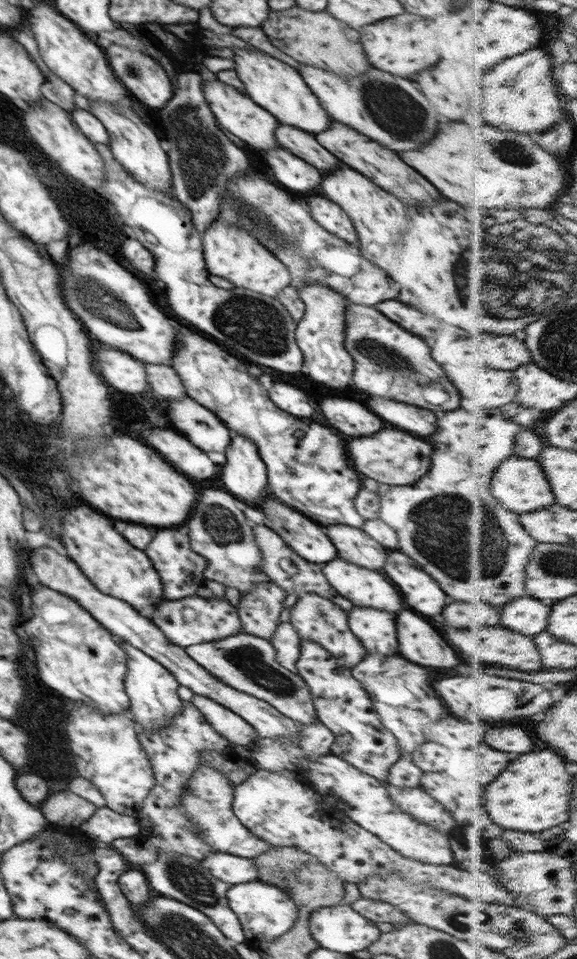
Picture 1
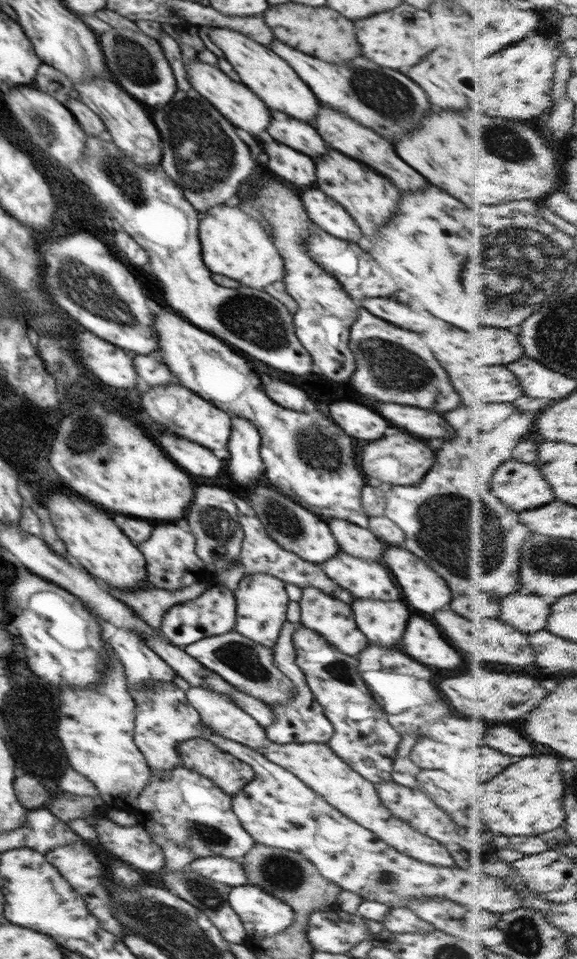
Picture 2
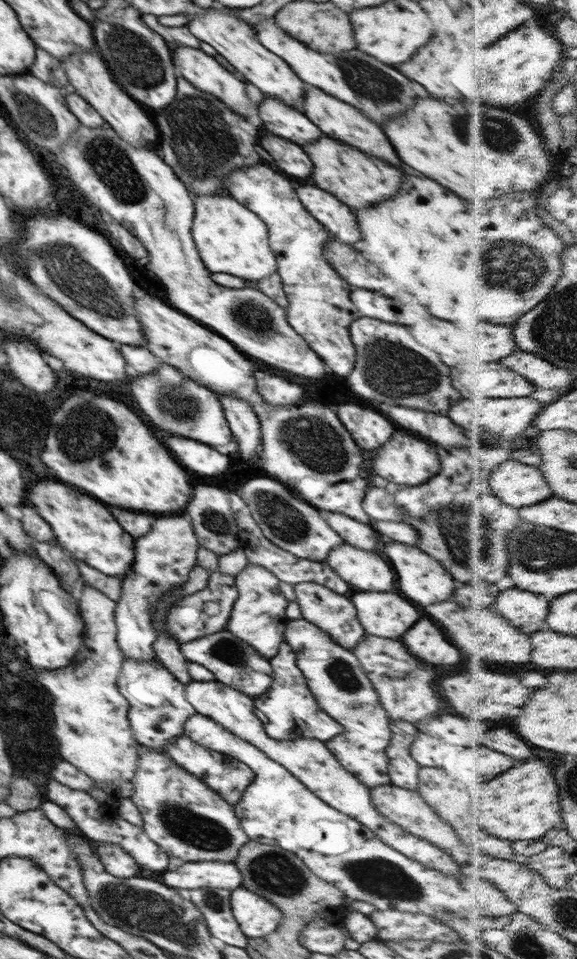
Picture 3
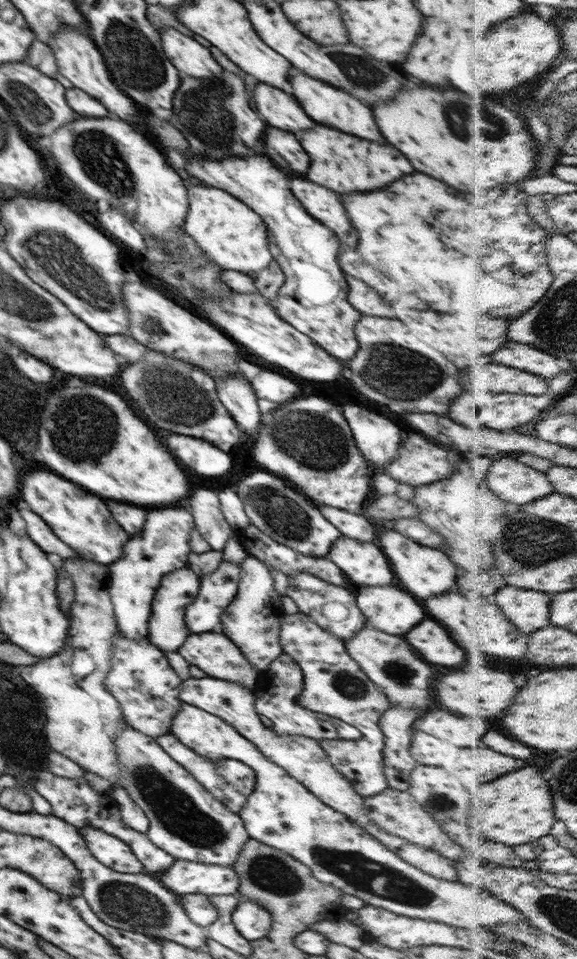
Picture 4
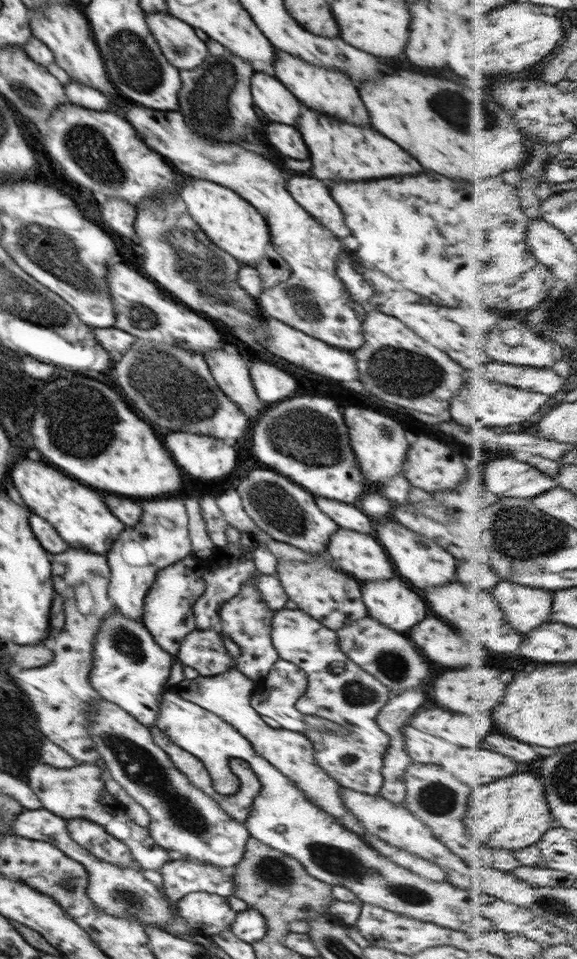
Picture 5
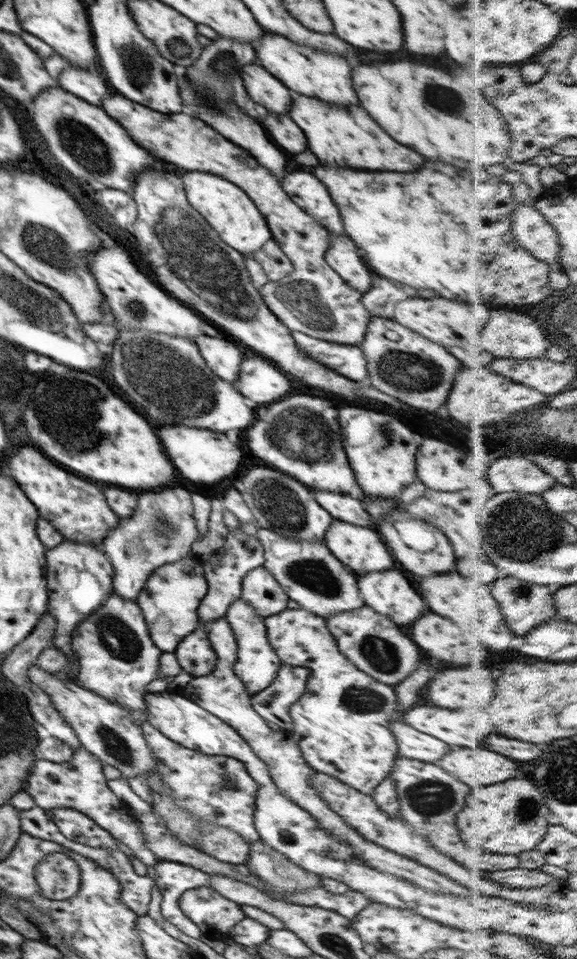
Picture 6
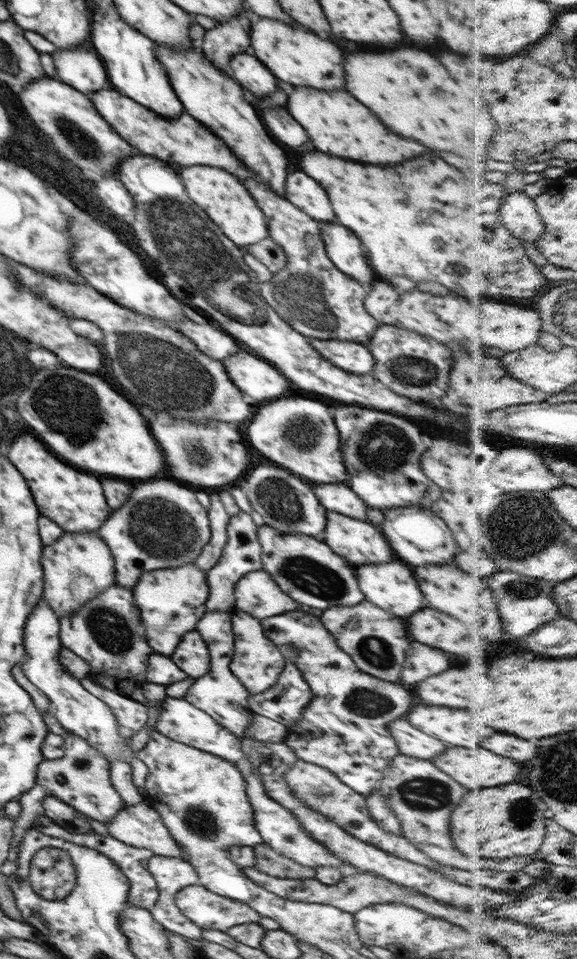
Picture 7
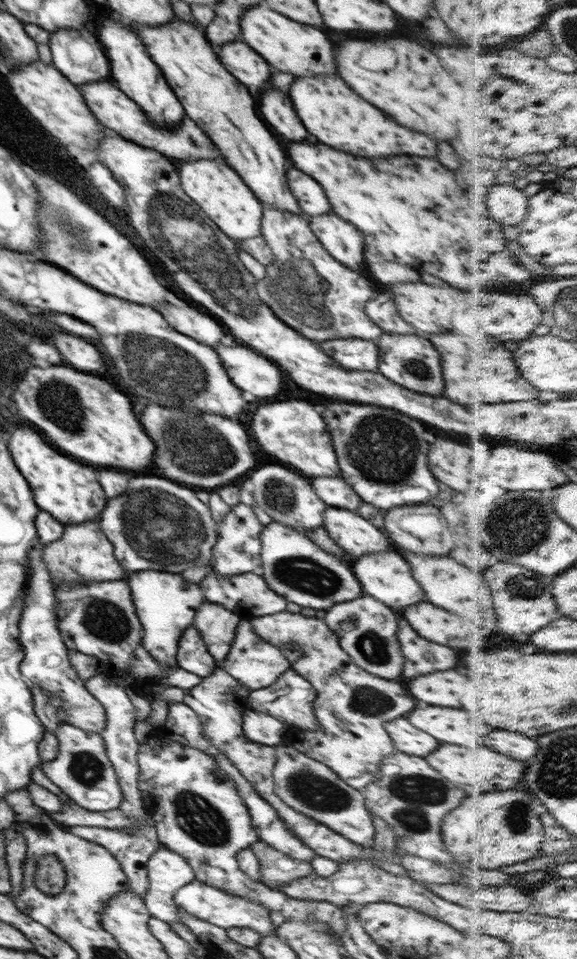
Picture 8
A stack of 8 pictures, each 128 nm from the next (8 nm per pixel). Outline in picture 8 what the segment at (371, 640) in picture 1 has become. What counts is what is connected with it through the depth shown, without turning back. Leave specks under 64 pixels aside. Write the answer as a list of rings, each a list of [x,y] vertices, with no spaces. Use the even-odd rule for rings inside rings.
[[[376,552],[376,554],[366,554],[360,560],[355,559],[354,574],[357,580],[360,580],[364,592],[368,596],[374,596],[376,600],[384,602],[390,608],[406,608],[410,604],[418,604],[424,600],[424,590],[420,584],[412,578],[410,564],[396,552]]]

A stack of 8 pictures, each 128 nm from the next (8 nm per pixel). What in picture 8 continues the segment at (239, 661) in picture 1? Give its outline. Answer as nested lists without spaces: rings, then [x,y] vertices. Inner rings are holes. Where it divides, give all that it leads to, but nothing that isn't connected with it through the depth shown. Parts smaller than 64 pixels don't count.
[[[193,626],[184,629],[177,650],[178,667],[206,678],[215,672],[215,658],[208,652],[203,638]]]

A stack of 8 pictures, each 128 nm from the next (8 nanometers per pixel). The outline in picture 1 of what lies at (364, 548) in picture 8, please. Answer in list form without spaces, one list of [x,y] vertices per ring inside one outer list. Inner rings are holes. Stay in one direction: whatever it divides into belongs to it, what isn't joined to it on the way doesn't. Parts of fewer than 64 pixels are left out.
[[[338,558],[325,564],[323,573],[330,586],[356,606],[382,608],[388,612],[396,612],[402,606],[402,598],[396,588],[376,570],[360,568]]]

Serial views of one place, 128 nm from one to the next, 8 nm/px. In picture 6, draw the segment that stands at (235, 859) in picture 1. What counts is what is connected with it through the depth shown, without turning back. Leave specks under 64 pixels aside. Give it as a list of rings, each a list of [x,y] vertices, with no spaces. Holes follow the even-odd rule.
[[[158,861],[154,866],[155,884],[162,895],[162,917],[190,938],[199,939],[201,931],[182,912],[179,899],[182,893],[193,888],[208,887],[210,873],[202,872],[193,866],[174,861]]]

